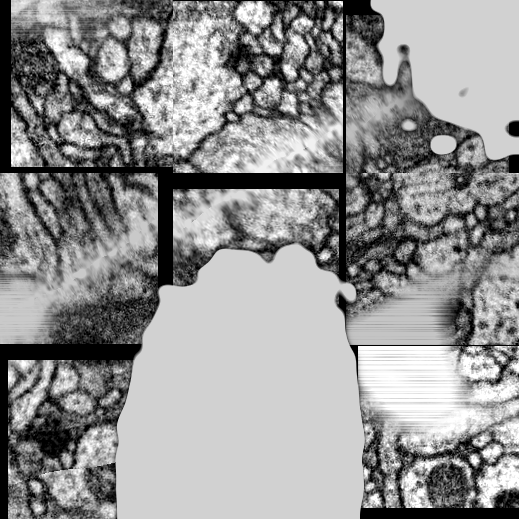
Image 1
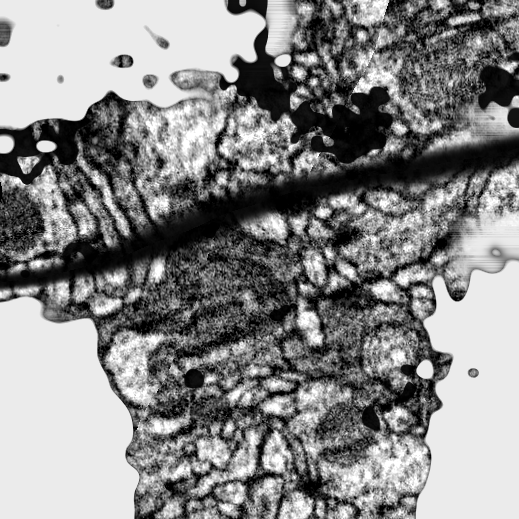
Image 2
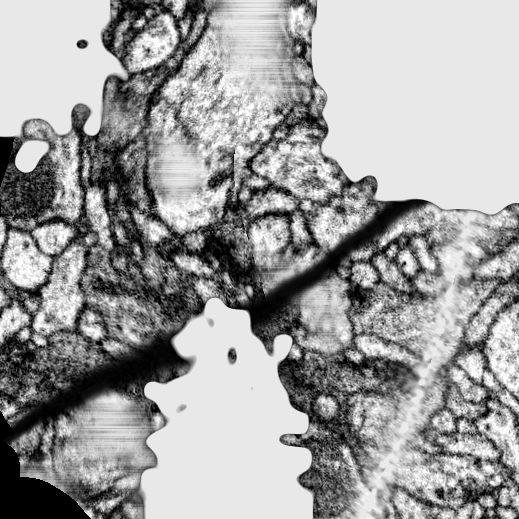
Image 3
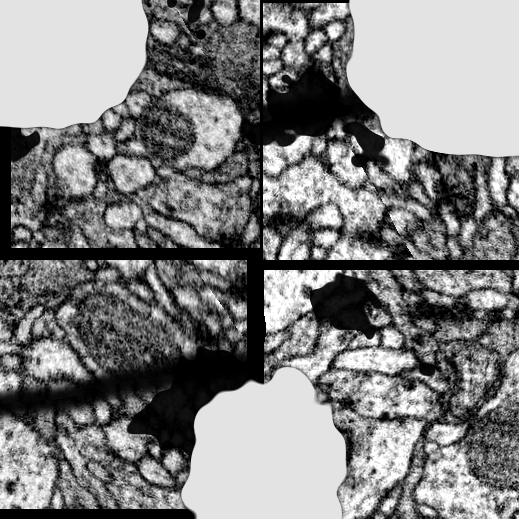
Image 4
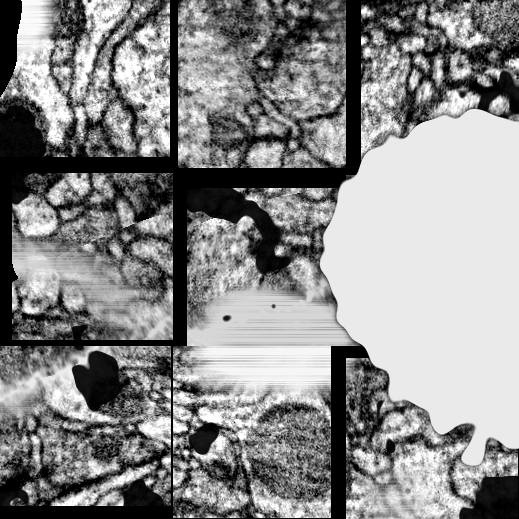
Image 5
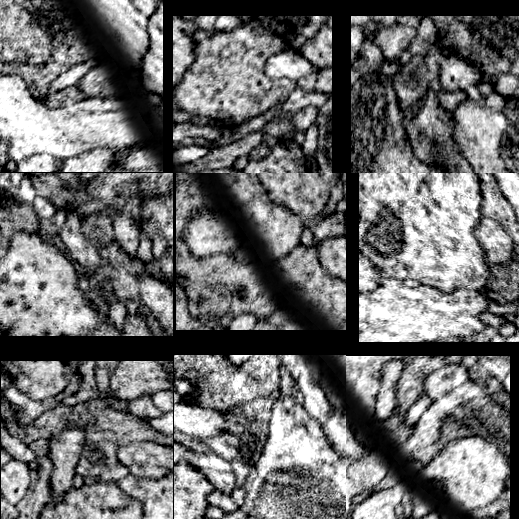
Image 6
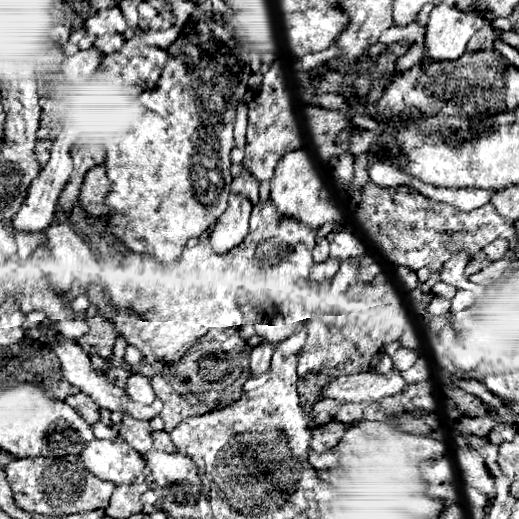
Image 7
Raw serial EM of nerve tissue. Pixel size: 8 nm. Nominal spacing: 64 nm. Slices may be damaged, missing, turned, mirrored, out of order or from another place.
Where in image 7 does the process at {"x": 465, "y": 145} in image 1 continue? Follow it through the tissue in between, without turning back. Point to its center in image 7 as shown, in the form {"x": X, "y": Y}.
{"x": 512, "y": 203}

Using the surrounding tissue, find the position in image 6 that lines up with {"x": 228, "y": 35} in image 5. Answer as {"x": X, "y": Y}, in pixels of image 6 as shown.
{"x": 365, "y": 157}

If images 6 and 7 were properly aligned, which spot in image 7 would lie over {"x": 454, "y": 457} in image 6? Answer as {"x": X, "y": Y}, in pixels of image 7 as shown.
{"x": 47, "y": 399}

